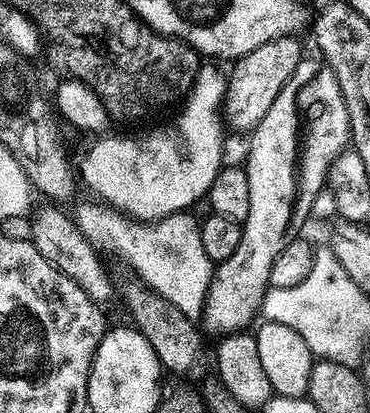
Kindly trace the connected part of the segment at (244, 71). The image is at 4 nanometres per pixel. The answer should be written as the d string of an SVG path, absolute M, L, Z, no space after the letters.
M285 35L279 39L268 41L252 53L242 55L233 60L231 71L228 71L225 95L220 106L220 115L225 126L230 126L234 131L249 133L254 126L268 113L268 105L276 101L278 90L287 86L295 78L296 65L304 57L301 38L293 35Z

